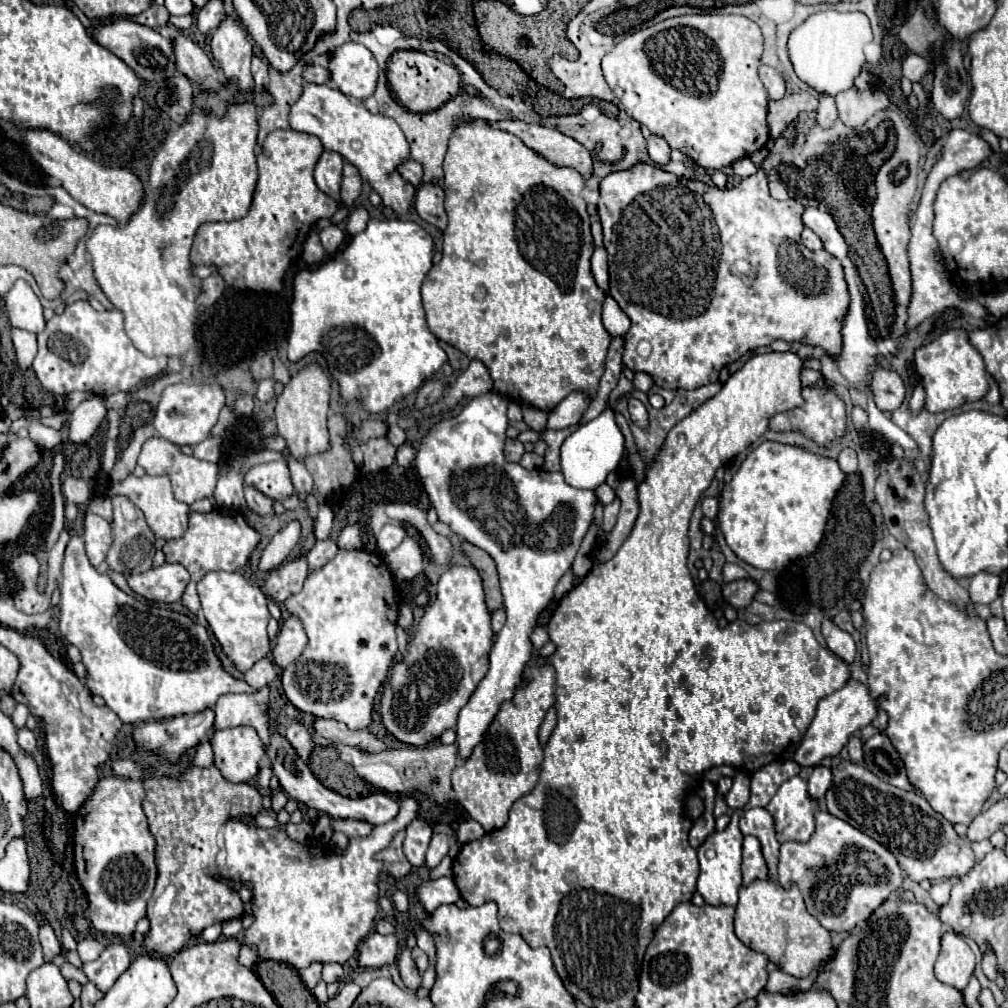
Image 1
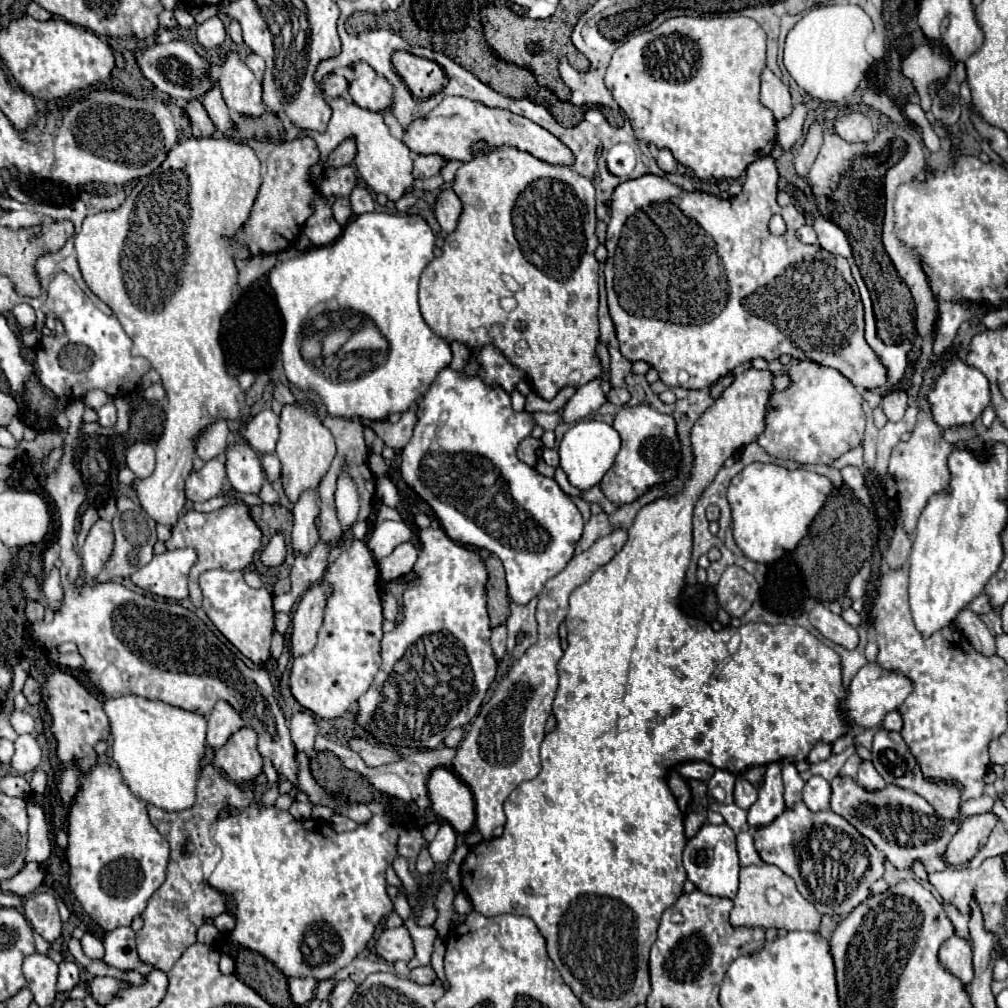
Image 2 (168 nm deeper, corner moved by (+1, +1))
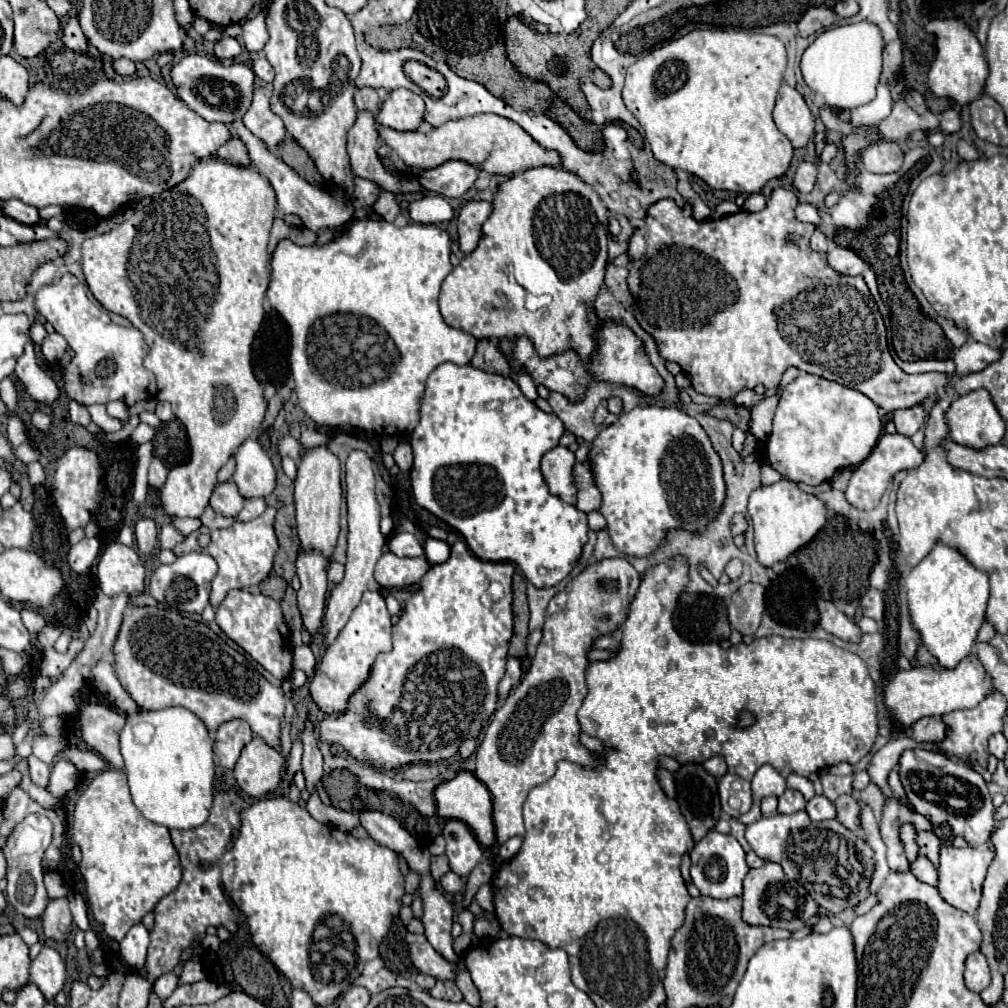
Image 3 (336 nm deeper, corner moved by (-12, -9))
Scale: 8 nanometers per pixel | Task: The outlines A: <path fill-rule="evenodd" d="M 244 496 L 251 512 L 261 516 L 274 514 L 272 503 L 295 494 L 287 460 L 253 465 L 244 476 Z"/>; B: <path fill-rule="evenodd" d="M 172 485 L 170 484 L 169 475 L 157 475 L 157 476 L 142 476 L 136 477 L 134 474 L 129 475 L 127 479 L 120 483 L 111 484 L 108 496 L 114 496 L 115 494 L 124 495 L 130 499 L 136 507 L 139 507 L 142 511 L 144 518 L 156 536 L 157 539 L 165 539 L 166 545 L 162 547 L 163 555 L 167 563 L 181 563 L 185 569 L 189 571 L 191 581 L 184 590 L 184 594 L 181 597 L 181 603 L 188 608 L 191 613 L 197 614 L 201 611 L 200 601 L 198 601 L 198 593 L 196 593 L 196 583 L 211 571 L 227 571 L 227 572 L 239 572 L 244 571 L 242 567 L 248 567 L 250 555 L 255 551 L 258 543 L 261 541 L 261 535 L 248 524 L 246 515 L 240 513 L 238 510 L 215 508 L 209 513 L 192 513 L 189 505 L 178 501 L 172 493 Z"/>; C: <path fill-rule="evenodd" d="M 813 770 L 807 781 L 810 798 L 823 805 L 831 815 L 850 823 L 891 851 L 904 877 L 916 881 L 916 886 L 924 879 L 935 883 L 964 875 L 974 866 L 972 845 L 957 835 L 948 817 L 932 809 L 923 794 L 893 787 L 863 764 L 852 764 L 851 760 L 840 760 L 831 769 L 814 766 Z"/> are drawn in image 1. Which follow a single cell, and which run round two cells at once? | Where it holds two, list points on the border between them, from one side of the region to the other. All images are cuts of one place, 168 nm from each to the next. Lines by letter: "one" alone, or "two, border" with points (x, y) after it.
A: two, border (245, 486), (253, 485), (272, 499)
B: two, border (190, 511), (185, 531), (179, 537), (166, 540)
C: two, border (831, 769), (831, 785), (822, 799), (823, 805)

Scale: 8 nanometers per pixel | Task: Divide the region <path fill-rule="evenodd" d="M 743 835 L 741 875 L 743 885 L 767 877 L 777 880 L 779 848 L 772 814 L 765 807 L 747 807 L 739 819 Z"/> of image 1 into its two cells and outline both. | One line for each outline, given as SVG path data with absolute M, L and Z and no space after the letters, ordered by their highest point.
M747 807L739 819L739 829L743 836L753 836L760 840L762 854L767 863L767 876L777 880L779 848L772 814L765 807Z
M743 836L741 875L743 885L749 885L755 879L767 878L767 863L762 854L760 840L756 837Z

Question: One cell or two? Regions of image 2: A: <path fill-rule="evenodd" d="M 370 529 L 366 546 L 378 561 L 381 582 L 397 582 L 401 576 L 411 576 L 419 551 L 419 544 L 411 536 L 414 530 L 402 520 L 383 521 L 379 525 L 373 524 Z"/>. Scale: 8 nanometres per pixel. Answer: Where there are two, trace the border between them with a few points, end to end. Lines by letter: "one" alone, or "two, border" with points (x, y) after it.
A: two, border (413, 540), (401, 543), (383, 559), (377, 560)

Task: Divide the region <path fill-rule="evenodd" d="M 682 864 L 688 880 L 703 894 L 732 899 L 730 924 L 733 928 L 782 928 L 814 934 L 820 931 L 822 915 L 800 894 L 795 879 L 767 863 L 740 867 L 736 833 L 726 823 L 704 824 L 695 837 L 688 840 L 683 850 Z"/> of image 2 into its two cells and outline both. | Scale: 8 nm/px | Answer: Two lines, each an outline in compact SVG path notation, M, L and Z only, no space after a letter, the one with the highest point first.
M726 823L703 825L695 837L688 840L682 854L688 880L696 889L709 896L734 899L738 892L740 861L736 844L736 833Z
M763 863L740 867L738 892L730 913L733 928L762 928L769 930L808 931L819 933L822 915L803 897L797 889L795 879L775 866Z

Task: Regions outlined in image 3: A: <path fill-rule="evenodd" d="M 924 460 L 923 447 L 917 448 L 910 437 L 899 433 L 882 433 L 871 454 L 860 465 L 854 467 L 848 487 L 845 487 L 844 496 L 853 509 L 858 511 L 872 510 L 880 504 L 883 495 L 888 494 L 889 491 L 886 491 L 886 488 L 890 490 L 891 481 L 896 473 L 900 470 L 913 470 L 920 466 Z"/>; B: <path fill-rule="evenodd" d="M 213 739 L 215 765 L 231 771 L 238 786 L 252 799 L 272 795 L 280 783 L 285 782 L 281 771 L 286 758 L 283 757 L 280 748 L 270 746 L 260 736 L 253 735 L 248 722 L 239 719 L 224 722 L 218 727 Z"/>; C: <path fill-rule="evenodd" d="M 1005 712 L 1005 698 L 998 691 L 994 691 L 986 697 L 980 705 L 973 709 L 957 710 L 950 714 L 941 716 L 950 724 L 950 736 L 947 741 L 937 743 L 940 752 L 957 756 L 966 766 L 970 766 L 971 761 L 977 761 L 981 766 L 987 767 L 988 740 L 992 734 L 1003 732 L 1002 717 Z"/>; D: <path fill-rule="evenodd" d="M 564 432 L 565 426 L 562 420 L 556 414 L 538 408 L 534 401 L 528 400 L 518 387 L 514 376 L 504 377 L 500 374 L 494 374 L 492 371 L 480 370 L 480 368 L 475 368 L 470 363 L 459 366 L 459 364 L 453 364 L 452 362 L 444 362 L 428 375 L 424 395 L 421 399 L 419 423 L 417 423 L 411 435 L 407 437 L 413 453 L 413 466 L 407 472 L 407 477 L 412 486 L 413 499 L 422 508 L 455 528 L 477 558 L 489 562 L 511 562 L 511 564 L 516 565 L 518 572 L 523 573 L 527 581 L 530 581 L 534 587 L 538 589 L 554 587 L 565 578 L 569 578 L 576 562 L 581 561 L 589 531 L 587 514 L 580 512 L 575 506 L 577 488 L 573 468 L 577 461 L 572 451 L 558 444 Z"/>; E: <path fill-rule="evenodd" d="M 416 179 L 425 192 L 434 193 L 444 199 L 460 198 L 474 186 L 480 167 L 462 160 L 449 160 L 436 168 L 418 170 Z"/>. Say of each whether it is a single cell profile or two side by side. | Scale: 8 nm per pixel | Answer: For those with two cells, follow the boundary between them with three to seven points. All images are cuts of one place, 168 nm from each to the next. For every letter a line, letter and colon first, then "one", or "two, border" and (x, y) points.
A: one
B: two, border (253, 735), (241, 749), (237, 762), (231, 772)
C: one
D: two, border (558, 445), (542, 456), (540, 471), (548, 490), (567, 503), (574, 505)
E: one

